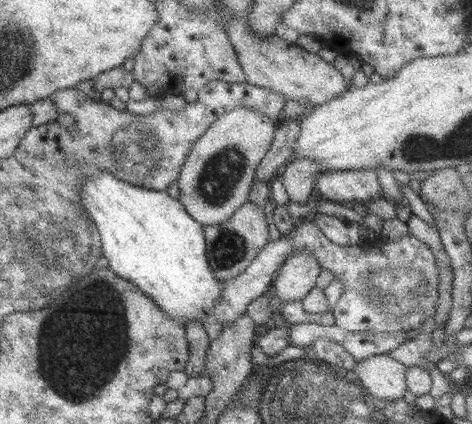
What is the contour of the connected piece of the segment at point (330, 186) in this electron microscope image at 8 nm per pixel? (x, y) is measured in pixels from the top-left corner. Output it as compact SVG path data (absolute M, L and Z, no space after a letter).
M373 169L321 173L316 179L317 190L329 202L365 204L369 200L385 197Z

